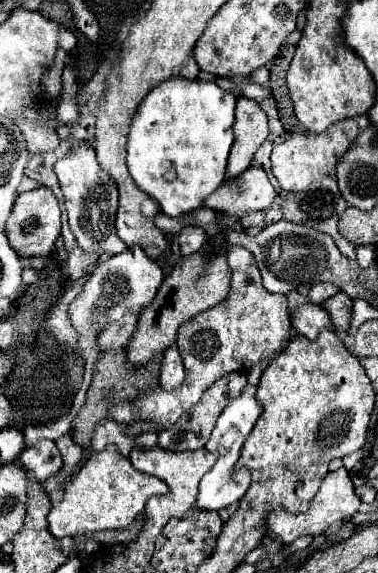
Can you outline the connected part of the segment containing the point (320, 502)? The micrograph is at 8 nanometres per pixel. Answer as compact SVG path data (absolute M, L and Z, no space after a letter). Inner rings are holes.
M340 468L336 472L328 472L326 478L322 480L322 486L318 490L318 494L314 496L310 508L302 514L290 514L290 512L284 512L284 510L276 510L268 516L266 520L266 526L268 526L268 534L282 542L282 544L290 544L294 542L296 538L300 536L316 536L316 534L324 534L326 528L332 524L332 522L338 522L338 520L344 520L352 514L356 514L360 508L360 498L356 496L354 492L354 486L352 486L352 480L348 476L348 470L346 468Z

